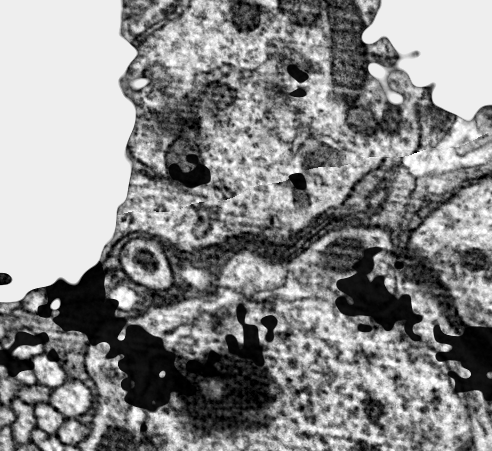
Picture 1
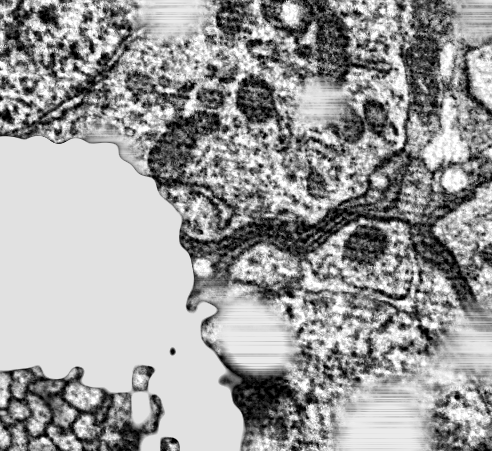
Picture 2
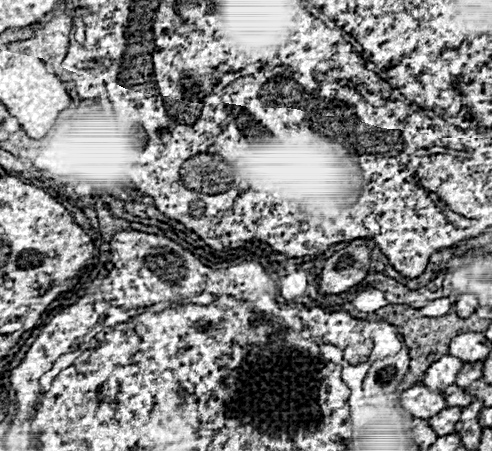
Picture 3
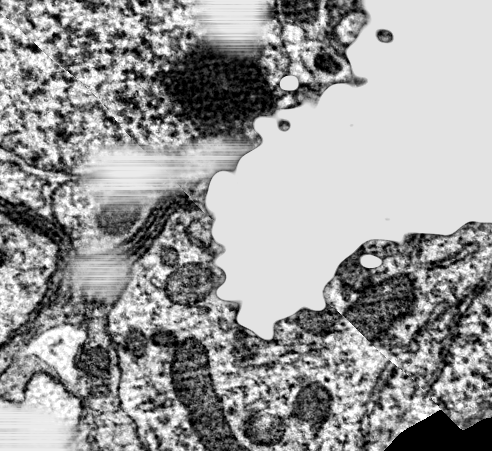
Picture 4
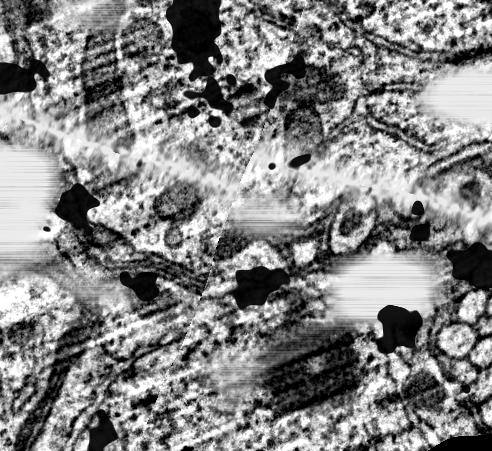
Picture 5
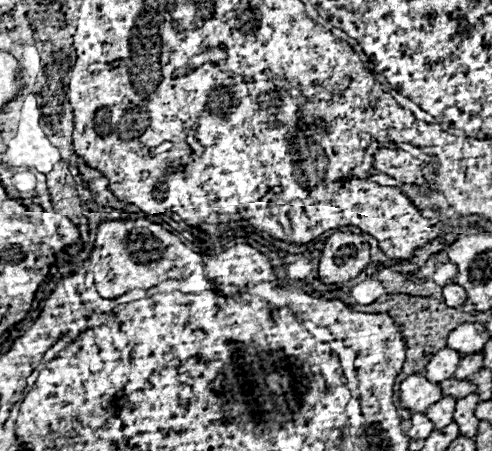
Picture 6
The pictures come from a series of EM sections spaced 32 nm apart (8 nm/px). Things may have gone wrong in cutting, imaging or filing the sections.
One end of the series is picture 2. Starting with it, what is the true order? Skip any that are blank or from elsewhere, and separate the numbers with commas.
2, 6, 1, 5, 4, 3

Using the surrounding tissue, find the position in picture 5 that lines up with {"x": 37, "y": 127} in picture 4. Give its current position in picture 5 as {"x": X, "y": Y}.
{"x": 132, "y": 420}

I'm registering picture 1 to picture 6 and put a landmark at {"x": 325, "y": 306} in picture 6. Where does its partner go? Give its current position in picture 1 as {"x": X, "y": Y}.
{"x": 164, "y": 311}

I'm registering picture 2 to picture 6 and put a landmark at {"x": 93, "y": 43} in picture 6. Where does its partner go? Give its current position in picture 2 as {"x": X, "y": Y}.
{"x": 384, "y": 42}

